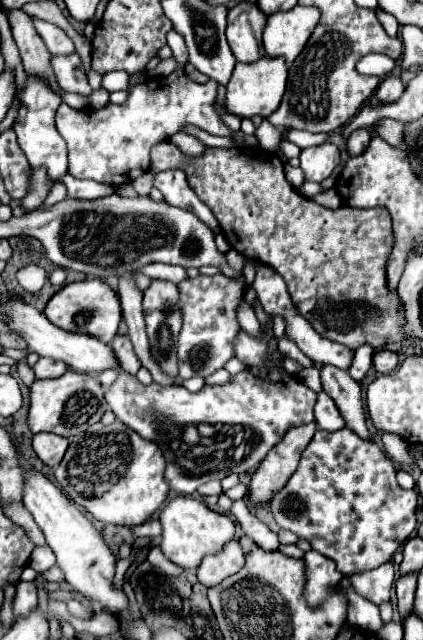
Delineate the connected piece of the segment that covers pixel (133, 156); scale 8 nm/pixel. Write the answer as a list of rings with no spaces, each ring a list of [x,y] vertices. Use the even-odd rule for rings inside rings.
[[[177,31],[167,33],[167,45],[173,51],[177,69],[163,79],[151,79],[131,87],[131,95],[123,105],[107,103],[99,111],[93,107],[71,109],[65,103],[59,107],[57,129],[67,141],[69,173],[75,179],[93,179],[105,185],[129,183],[149,169],[151,147],[169,141],[185,125],[199,127],[209,135],[233,135],[213,109],[217,83],[197,83],[185,75],[187,45]]]

